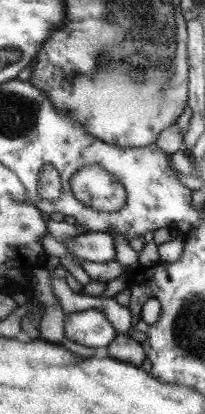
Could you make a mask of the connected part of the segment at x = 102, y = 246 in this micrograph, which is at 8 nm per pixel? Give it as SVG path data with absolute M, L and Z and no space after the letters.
M91 231L83 232L81 235L59 240L77 259L87 260L88 262L110 262L116 260L116 251L113 235Z

